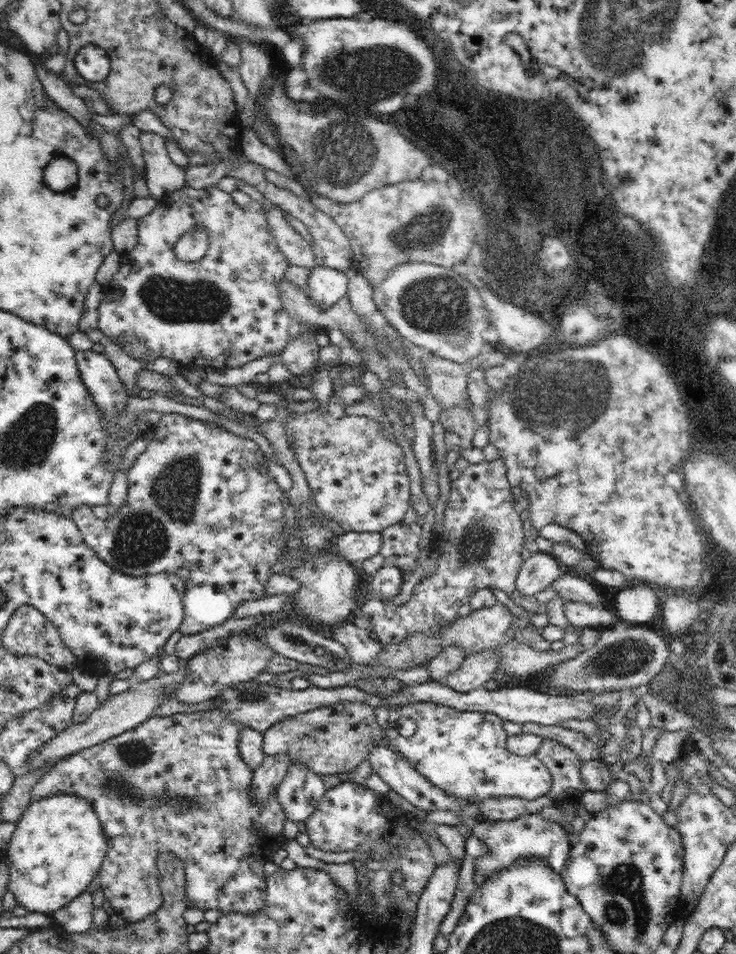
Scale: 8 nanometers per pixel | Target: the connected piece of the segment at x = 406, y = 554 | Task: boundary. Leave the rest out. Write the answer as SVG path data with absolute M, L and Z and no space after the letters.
M396 522L383 530L384 544L381 553L391 558L402 569L414 569L419 556L419 530L415 525Z

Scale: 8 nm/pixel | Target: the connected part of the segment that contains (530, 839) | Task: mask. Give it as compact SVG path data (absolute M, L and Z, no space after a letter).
M538 813L525 814L520 818L511 821L502 821L495 825L486 825L484 822L480 822L480 826L477 828L475 834L478 835L478 838L483 839L489 847L488 854L481 858L480 861L476 860L475 863L477 870L483 870L487 876L495 869L507 866L506 864L510 860L514 860L520 854L539 854L546 859L546 862L550 866L554 867L554 870L561 873L565 869L568 852L571 848L570 843L568 843L568 837L562 831L560 823L544 819Z

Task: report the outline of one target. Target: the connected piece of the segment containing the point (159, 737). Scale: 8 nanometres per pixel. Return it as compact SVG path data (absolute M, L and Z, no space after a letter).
M198 711L191 714L164 716L164 718L149 717L145 722L138 724L138 726L133 727L131 730L126 730L122 734L109 738L100 744L82 749L62 760L56 761L52 767L48 768L48 771L44 772L38 778L36 784L28 792L31 802L56 795L72 795L90 802L92 810L100 818L100 825L103 828L102 834L105 838L106 845L108 845L101 868L97 873L97 877L100 880L100 887L105 894L105 898L108 898L111 902L111 907L126 921L138 921L141 918L146 918L148 914L152 914L162 904L160 889L158 889L158 884L156 884L155 868L156 854L160 850L173 850L184 861L186 873L185 901L189 907L198 908L204 912L206 910L219 910L222 915L238 913L246 917L255 917L267 905L267 888L270 884L270 878L266 877L264 864L266 862L272 862L274 860L274 854L286 844L284 831L285 822L288 818L280 802L277 786L270 794L266 794L266 798L257 798L255 792L253 792L254 768L240 754L238 746L240 728L240 724L229 722L225 716L221 716L217 712Z

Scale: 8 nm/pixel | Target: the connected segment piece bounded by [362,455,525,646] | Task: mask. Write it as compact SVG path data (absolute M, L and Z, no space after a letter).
M502 456L490 464L468 464L456 480L450 480L448 503L442 514L436 568L415 586L406 604L388 604L366 597L362 616L370 617L373 631L385 646L400 646L412 635L440 639L458 621L458 610L486 588L496 587L507 594L517 589L524 547L524 522L516 511L512 486Z

